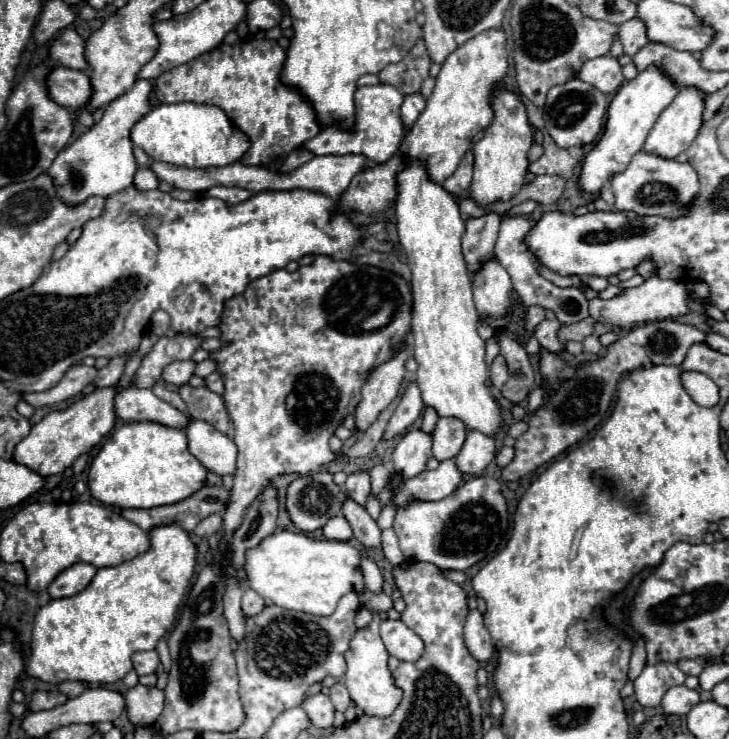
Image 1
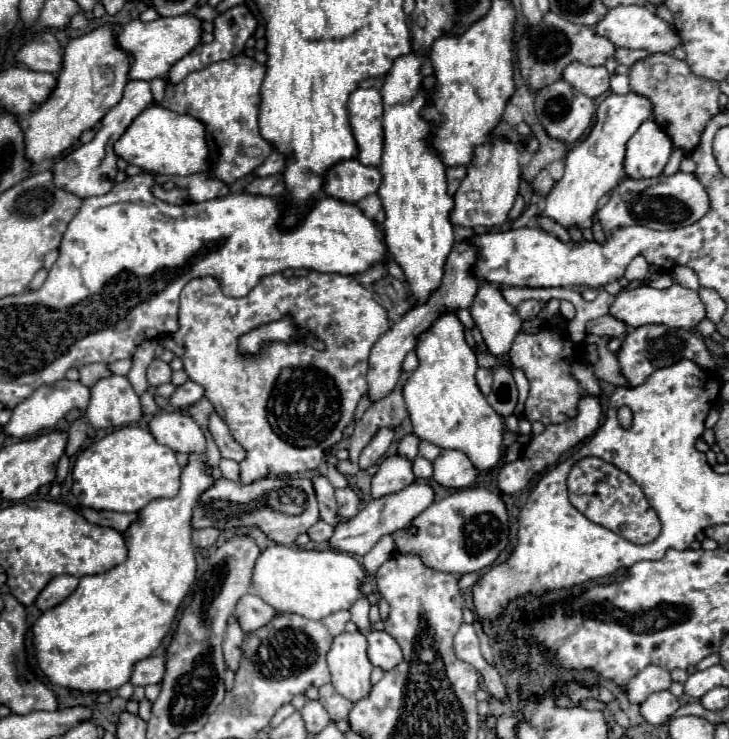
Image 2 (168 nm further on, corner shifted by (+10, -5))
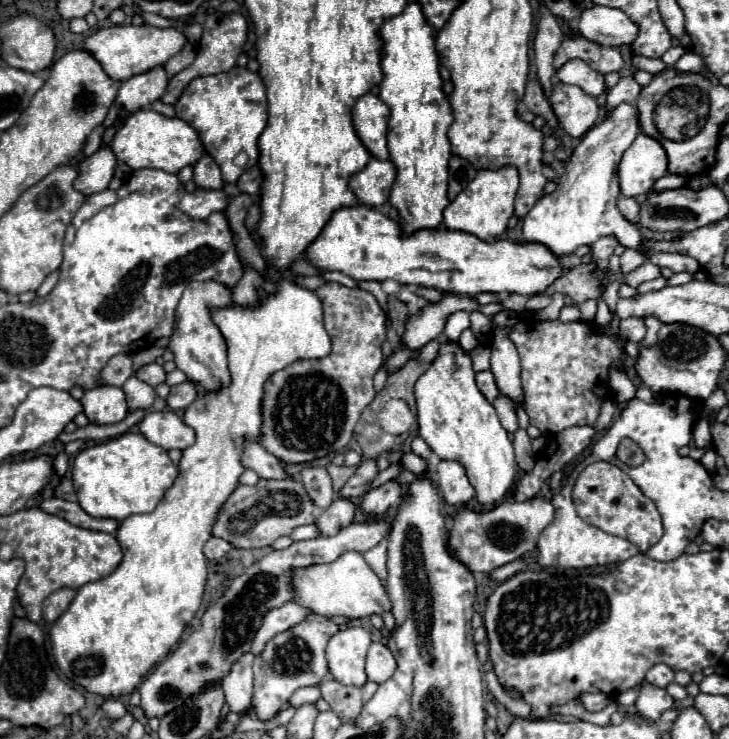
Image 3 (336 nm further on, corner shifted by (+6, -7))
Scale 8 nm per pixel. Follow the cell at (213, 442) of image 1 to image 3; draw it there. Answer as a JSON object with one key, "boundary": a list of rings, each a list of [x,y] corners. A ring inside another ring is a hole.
{"boundary":[[[173,410],[147,412],[145,420],[141,420],[139,428],[141,428],[141,434],[149,442],[153,442],[165,450],[173,450],[173,448],[185,450],[185,448],[193,446],[193,442],[195,442],[195,430],[191,426],[187,426],[183,422],[183,418]]]}

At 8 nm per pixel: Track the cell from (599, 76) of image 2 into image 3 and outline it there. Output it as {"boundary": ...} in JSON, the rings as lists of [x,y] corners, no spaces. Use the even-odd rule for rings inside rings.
{"boundary":[[[569,60],[559,72],[557,78],[565,84],[575,84],[579,86],[583,92],[587,92],[589,96],[599,96],[601,92],[607,90],[605,86],[605,76],[593,68],[589,68],[589,64],[585,64],[583,60]]]}

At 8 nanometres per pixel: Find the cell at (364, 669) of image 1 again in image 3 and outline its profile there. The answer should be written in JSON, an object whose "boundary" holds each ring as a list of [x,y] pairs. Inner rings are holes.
{"boundary":[[[361,626],[339,630],[327,644],[327,662],[333,678],[345,686],[363,688],[367,684],[365,656],[371,634]]]}

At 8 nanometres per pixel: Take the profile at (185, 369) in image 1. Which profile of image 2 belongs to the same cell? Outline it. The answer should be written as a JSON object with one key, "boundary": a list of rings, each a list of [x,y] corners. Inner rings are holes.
{"boundary":[[[153,360],[147,366],[147,380],[155,388],[165,384],[165,382],[171,382],[171,368],[169,368],[169,364],[165,364],[163,360]]]}

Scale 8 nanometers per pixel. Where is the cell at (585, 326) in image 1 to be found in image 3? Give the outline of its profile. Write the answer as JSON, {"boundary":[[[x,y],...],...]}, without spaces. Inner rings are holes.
{"boundary":[[[627,318],[619,322],[619,334],[631,342],[639,342],[645,336],[645,324],[641,318]]]}

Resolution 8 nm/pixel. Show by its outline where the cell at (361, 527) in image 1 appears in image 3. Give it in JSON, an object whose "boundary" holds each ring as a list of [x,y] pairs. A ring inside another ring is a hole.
{"boundary":[[[303,468],[301,478],[303,478],[303,484],[305,484],[311,500],[315,502],[315,506],[321,510],[329,508],[335,492],[333,492],[331,478],[329,478],[327,470],[325,468]]]}

